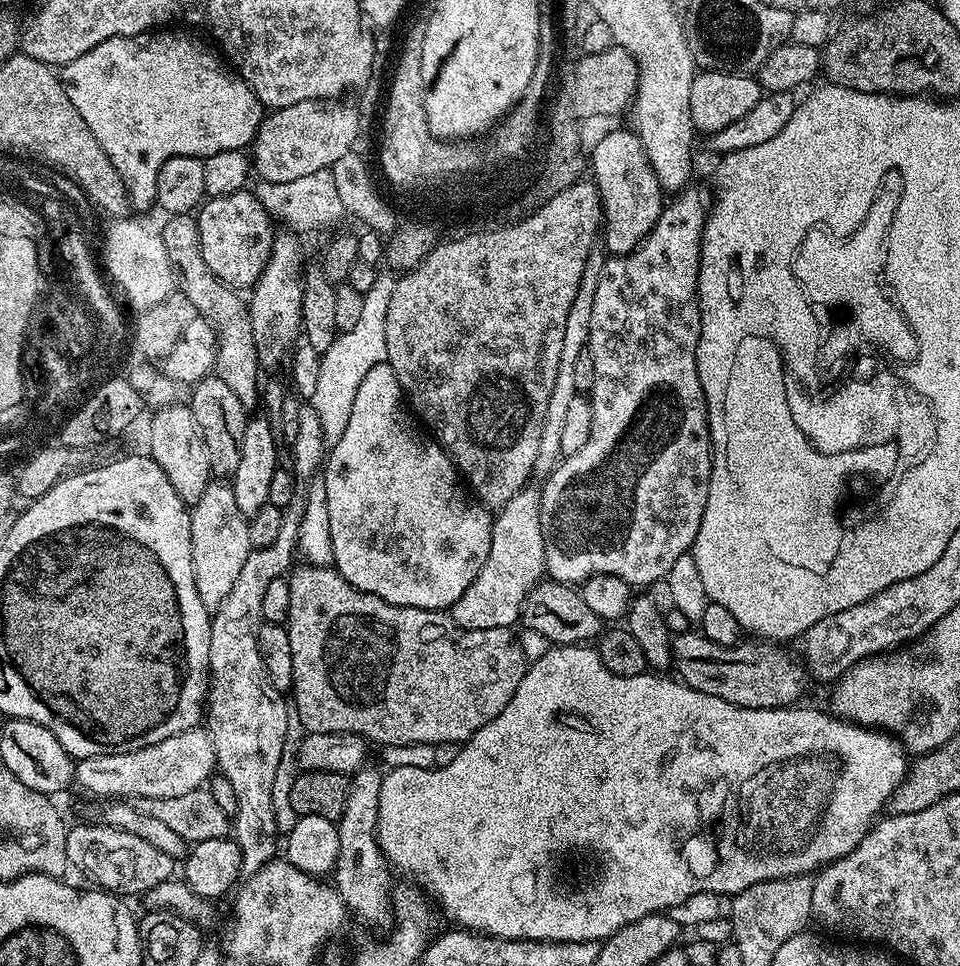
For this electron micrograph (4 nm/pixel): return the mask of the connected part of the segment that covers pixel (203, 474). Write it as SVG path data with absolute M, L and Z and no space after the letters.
M187 403L168 404L153 414L152 421L148 424L148 448L152 460L158 462L158 466L162 466L166 473L166 478L170 478L170 486L178 490L178 496L189 506L196 504L214 473L210 466L210 454L206 454L206 442Z

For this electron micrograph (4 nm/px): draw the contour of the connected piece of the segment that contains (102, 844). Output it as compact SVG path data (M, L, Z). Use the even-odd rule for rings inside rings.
M99 822L83 823L73 823L69 827L66 854L69 865L73 869L81 868L96 883L93 885L105 892L129 898L135 892L148 893L154 886L158 886L158 882L173 879L174 861L162 854L162 850L150 846L150 842L137 838L134 834L126 834L126 830L116 830Z

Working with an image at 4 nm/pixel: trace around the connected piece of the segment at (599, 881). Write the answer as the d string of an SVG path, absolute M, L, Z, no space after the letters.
M562 644L549 647L542 658L531 661L522 678L518 682L518 690L514 690L514 698L506 702L506 706L482 730L478 730L470 739L463 741L458 758L450 762L450 766L437 766L434 768L419 768L418 766L402 766L391 769L383 777L381 782L381 798L378 800L377 830L380 848L389 865L397 873L410 872L416 881L431 899L444 907L444 912L453 920L453 925L464 930L471 930L477 934L486 936L500 936L503 940L538 940L560 944L561 942L586 942L595 940L603 942L618 930L622 930L628 924L638 922L638 918L646 918L653 914L664 914L676 904L690 898L692 895L703 892L714 892L718 895L737 896L742 890L754 886L758 882L767 880L781 880L787 876L806 876L817 870L834 863L838 858L850 854L858 842L871 830L878 817L885 811L886 805L891 801L899 784L904 783L910 767L909 757L905 749L895 736L874 728L866 728L862 724L854 724L850 720L841 720L831 711L819 712L816 708L800 708L801 706L789 706L787 708L737 708L735 704L726 702L722 698L714 698L710 694L702 694L694 690L689 684L681 682L668 674L645 674L642 676L619 676L610 670L602 662L599 651L595 647L584 644Z

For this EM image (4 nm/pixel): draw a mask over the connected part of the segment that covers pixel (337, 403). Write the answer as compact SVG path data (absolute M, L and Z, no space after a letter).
M389 271L377 273L374 286L363 293L362 315L349 332L340 332L335 342L319 357L318 382L310 405L321 422L325 445L331 446L342 438L346 426L350 422L350 410L354 406L354 394L358 394L358 386L362 386L362 378L374 370L374 366L385 363L386 354L386 310L390 306L390 298L394 294L397 279Z

